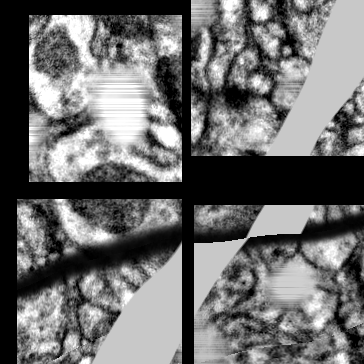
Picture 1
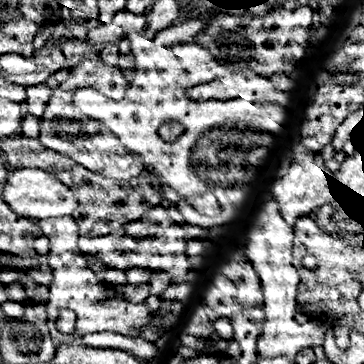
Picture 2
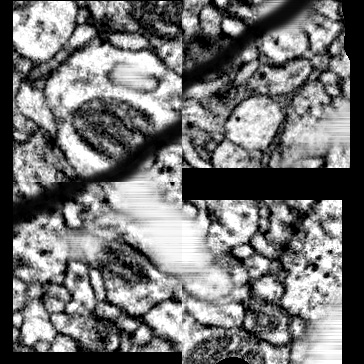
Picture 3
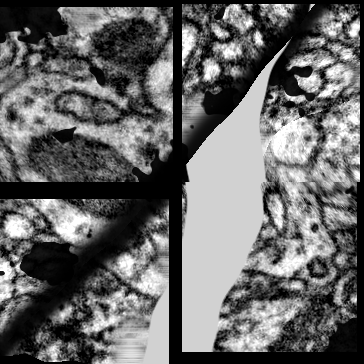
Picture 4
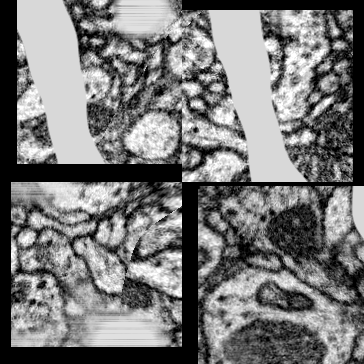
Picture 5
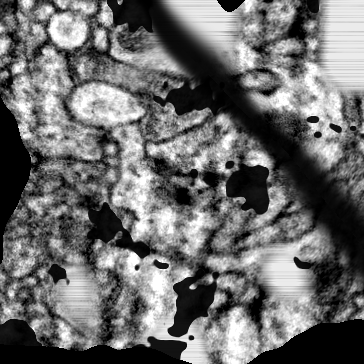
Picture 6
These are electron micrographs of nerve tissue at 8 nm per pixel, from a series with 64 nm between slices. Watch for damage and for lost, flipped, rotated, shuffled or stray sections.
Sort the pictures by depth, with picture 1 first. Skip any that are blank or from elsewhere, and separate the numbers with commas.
1, 3, 5, 4, 2, 6

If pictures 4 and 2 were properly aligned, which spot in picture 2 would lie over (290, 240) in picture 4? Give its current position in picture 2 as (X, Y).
(89, 294)

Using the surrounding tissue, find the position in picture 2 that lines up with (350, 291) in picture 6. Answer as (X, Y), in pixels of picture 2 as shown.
(245, 360)

